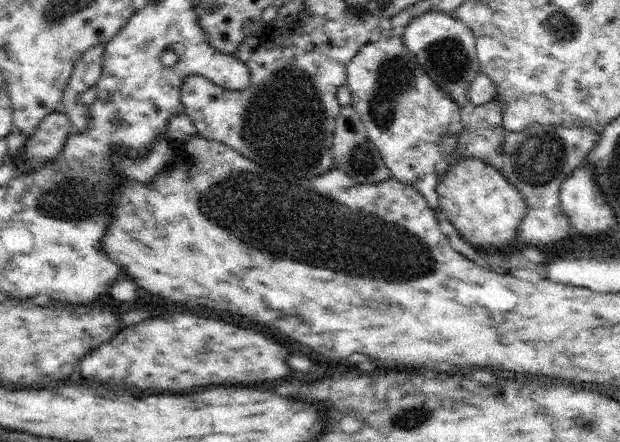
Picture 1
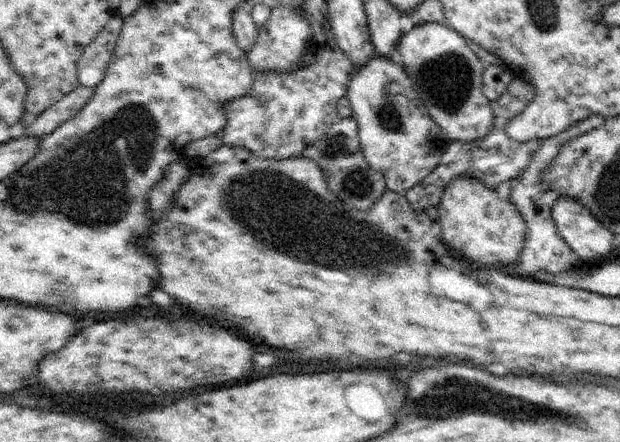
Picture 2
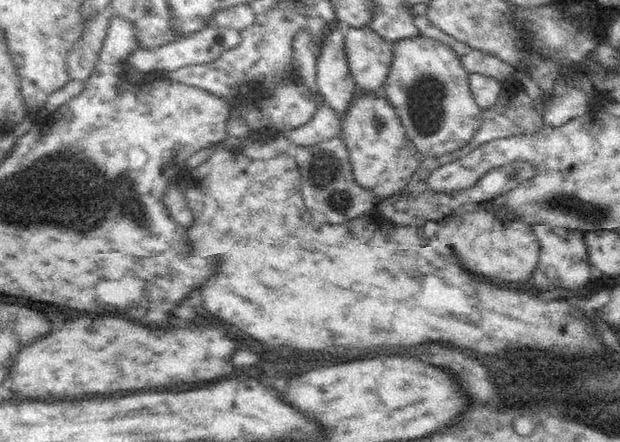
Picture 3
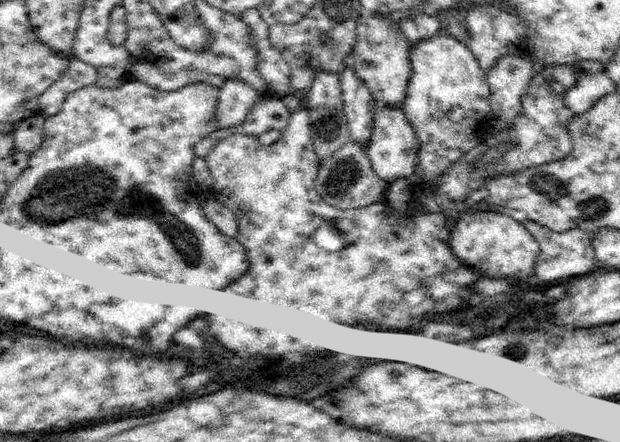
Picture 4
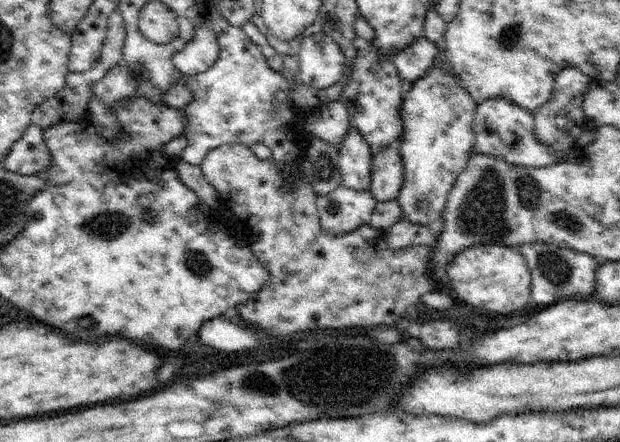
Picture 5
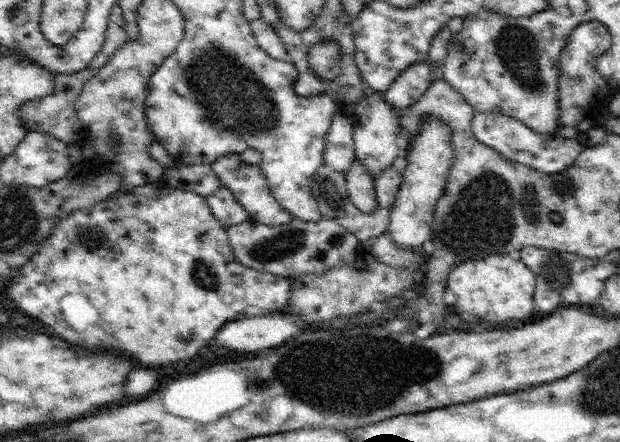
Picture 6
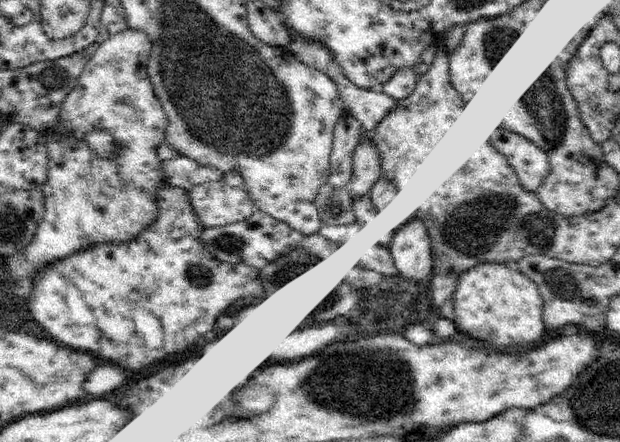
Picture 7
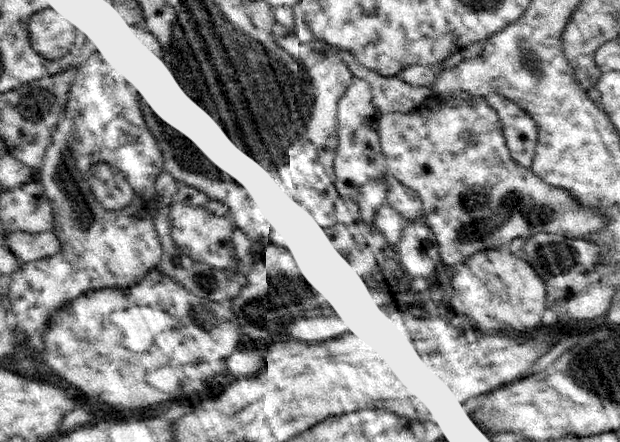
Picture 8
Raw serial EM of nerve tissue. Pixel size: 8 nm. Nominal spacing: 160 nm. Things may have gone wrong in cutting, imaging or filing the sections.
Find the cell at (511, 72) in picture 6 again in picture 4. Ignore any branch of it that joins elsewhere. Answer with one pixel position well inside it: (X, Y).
(576, 6)

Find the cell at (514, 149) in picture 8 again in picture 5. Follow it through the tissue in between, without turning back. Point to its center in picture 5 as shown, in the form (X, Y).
(505, 131)

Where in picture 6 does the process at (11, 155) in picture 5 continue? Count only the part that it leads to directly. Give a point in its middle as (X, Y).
(40, 160)

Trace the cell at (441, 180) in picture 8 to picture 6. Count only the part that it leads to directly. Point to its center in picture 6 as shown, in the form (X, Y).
(490, 207)

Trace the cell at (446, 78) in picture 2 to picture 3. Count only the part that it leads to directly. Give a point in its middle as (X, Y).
(429, 86)

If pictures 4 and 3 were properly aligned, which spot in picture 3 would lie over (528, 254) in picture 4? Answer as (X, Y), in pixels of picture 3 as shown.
(533, 272)

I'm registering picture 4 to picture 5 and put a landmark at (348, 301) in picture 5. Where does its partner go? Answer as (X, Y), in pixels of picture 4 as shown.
(353, 287)

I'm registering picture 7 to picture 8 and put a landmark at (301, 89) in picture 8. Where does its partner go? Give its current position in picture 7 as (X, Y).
(286, 100)

